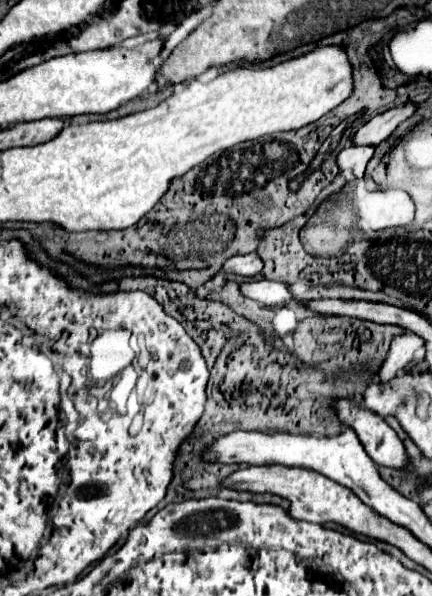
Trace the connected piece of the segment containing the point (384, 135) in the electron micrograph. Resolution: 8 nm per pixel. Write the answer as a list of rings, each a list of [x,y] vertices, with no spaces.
[[[404,105],[404,107],[394,107],[386,113],[380,113],[376,117],[372,117],[366,125],[362,125],[354,137],[352,143],[354,145],[370,145],[370,147],[378,147],[382,141],[386,141],[394,129],[406,121],[412,113],[416,111],[416,105]]]

